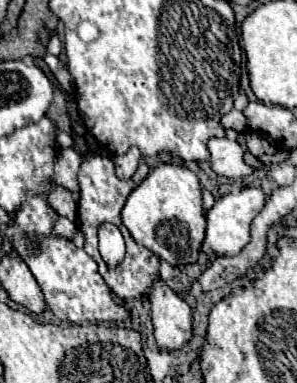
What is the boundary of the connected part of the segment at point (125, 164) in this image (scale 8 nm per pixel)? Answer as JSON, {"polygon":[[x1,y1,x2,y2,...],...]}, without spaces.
{"polygon":[[135,146,129,148,129,152,113,158,115,168,117,168,117,174,119,174,123,180,127,180,127,178,131,178,131,176,135,174,139,160,141,160,141,152,139,152]]}

